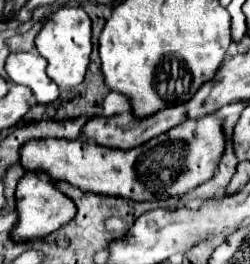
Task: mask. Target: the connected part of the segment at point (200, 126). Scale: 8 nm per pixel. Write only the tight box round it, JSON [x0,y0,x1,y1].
[20,112,224,202]

